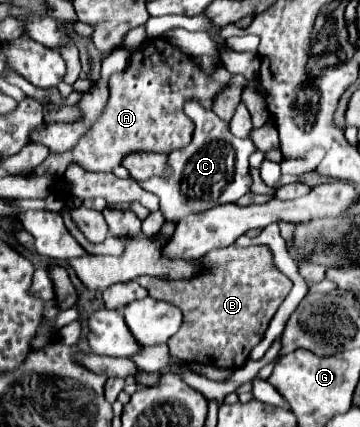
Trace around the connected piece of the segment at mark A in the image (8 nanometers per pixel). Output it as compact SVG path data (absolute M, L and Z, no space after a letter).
M147 39L141 51L131 55L127 69L111 75L107 107L79 139L79 145L73 151L51 153L37 169L31 171L31 175L61 179L65 169L73 163L79 163L87 171L109 173L113 167L121 165L121 157L125 157L125 153L155 151L169 155L171 151L185 147L193 135L193 123L185 117L183 103L197 97L197 101L205 101L211 109L213 97L227 85L229 79L231 73L223 67L217 67L213 77L209 77L167 41Z

